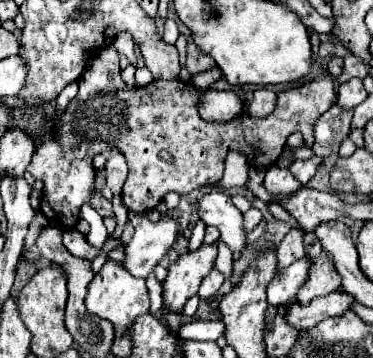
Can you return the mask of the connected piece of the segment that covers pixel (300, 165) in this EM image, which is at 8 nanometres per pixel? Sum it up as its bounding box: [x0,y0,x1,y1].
[289,157,321,185]

